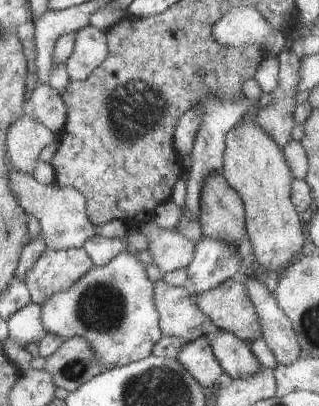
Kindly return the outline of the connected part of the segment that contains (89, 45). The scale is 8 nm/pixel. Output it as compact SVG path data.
M87 25L75 34L75 48L66 60L70 80L83 81L107 58L107 36L101 29Z

